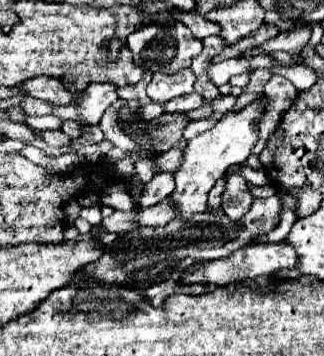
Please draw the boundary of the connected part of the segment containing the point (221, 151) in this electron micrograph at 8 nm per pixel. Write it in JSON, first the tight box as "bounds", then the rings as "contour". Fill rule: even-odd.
{"bounds":[172,96,268,218],"contour":[[[262,96],[260,100],[244,106],[238,112],[226,112],[210,130],[194,136],[186,150],[184,150],[184,162],[178,172],[174,172],[176,188],[172,192],[174,200],[178,202],[178,216],[190,218],[196,212],[206,212],[206,200],[208,192],[216,184],[218,178],[226,174],[226,170],[232,164],[242,164],[252,154],[252,148],[258,142],[258,126],[264,120],[264,108],[268,98]]]}

